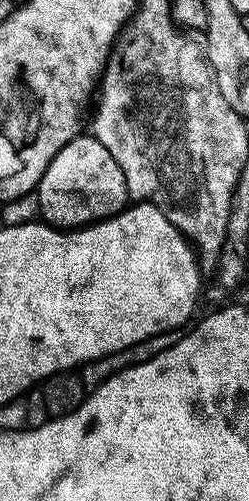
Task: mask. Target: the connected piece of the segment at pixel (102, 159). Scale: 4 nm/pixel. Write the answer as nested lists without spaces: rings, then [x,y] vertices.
[[[91,133],[79,134],[57,153],[57,157],[53,157],[53,161],[49,161],[37,194],[42,218],[50,226],[60,229],[100,223],[102,219],[119,214],[129,203],[125,173],[121,173],[121,165],[113,161],[113,153],[109,153]]]

